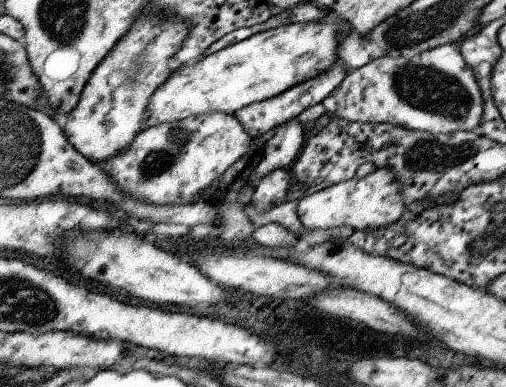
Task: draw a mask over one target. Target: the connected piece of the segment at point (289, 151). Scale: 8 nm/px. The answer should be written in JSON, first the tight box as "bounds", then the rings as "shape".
{"bounds":[248,119,304,187],"shape":[[[296,119],[276,127],[276,133],[272,135],[272,139],[268,143],[264,143],[262,161],[250,173],[248,185],[254,187],[254,183],[258,183],[268,173],[282,169],[282,167],[290,165],[292,161],[296,161],[296,157],[300,155],[300,151],[304,147],[302,143],[304,143],[304,133],[302,133],[302,125]]]}

